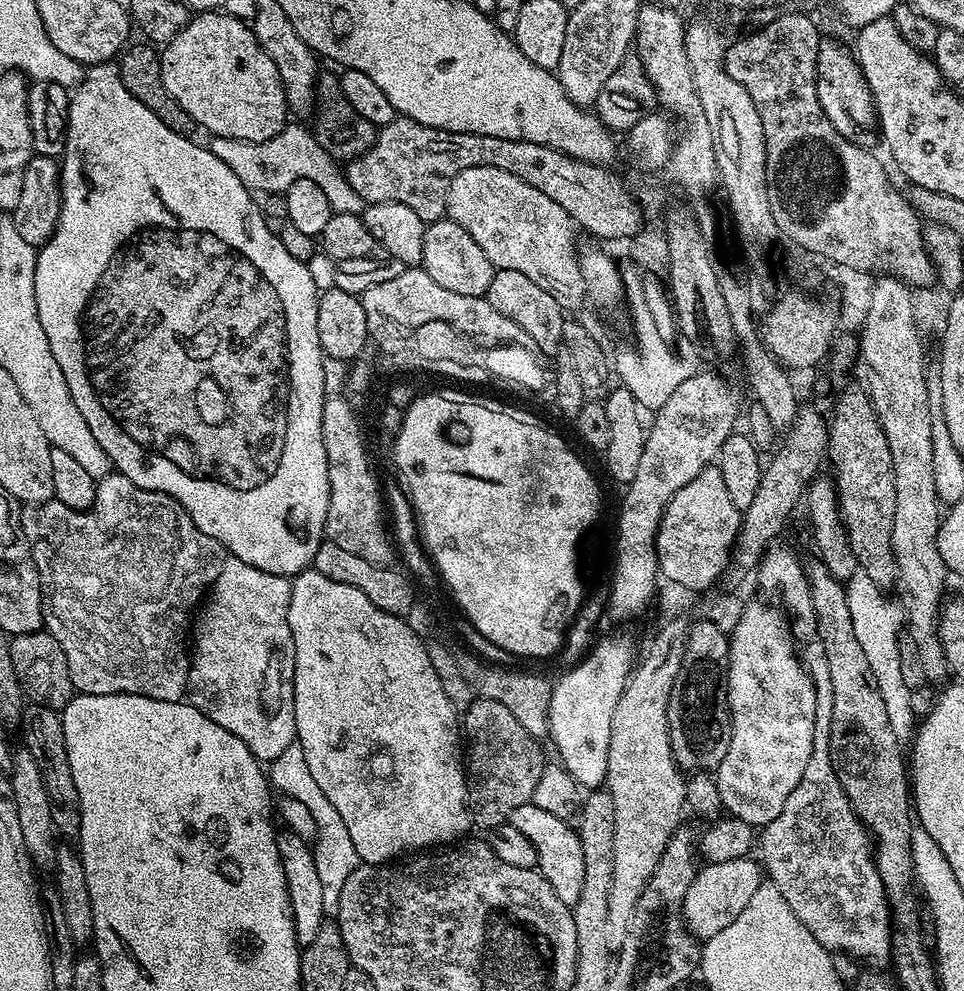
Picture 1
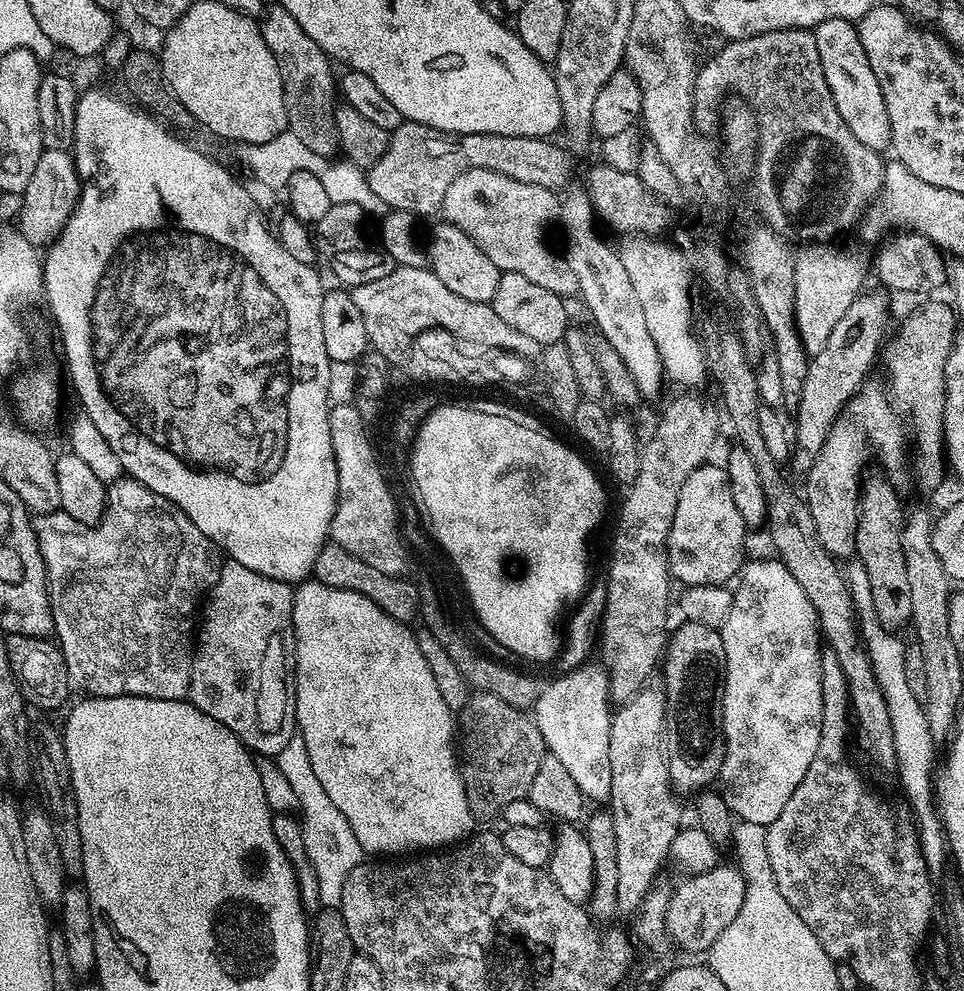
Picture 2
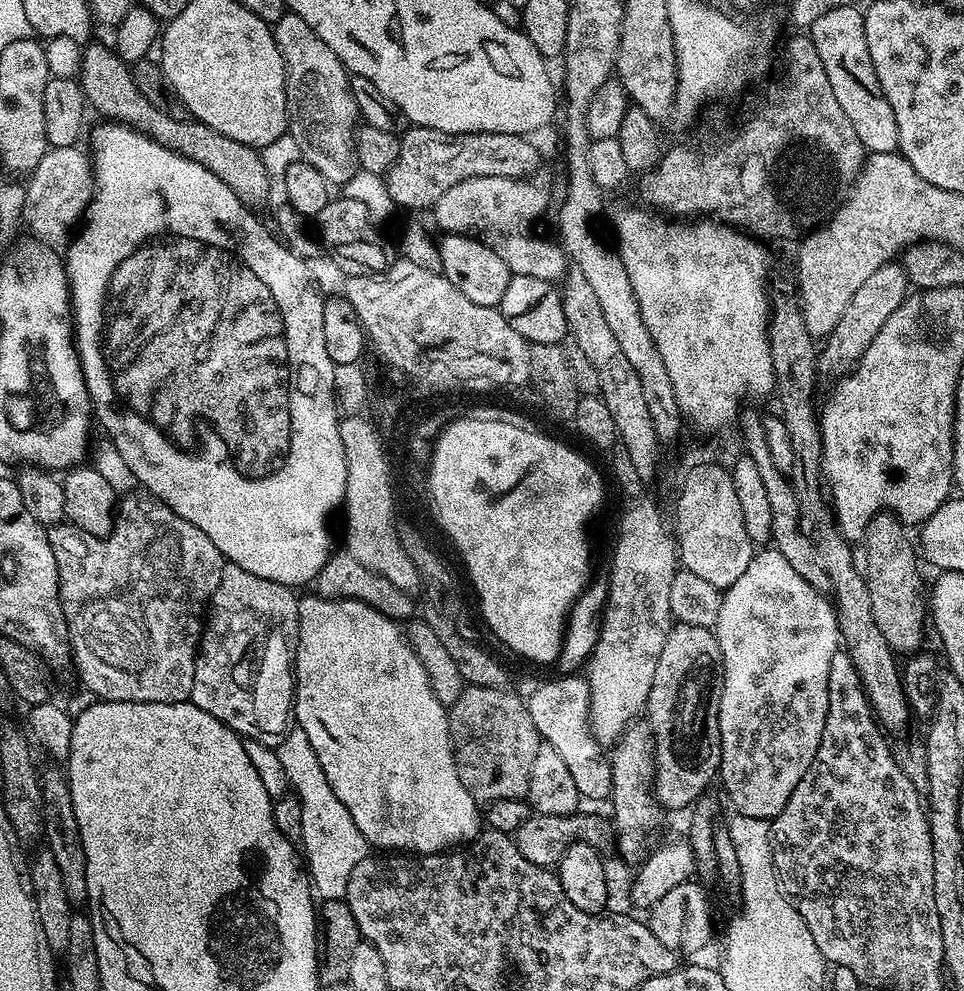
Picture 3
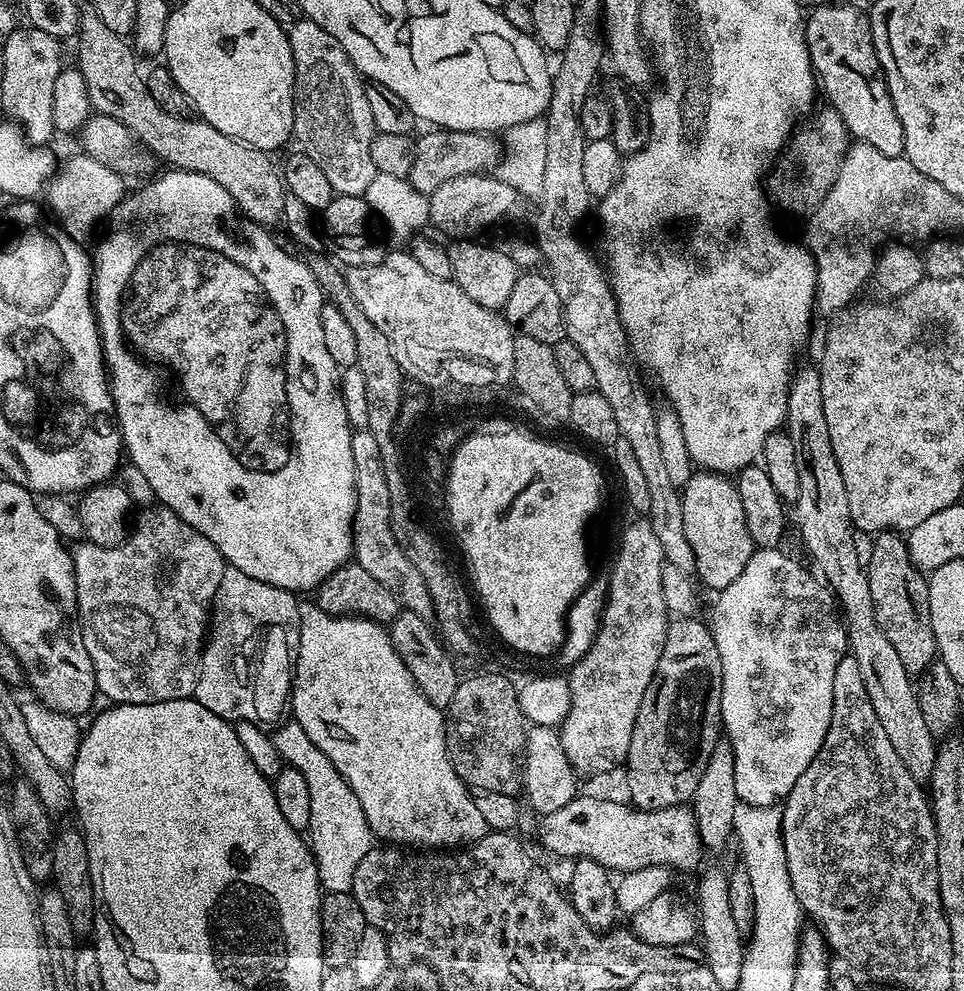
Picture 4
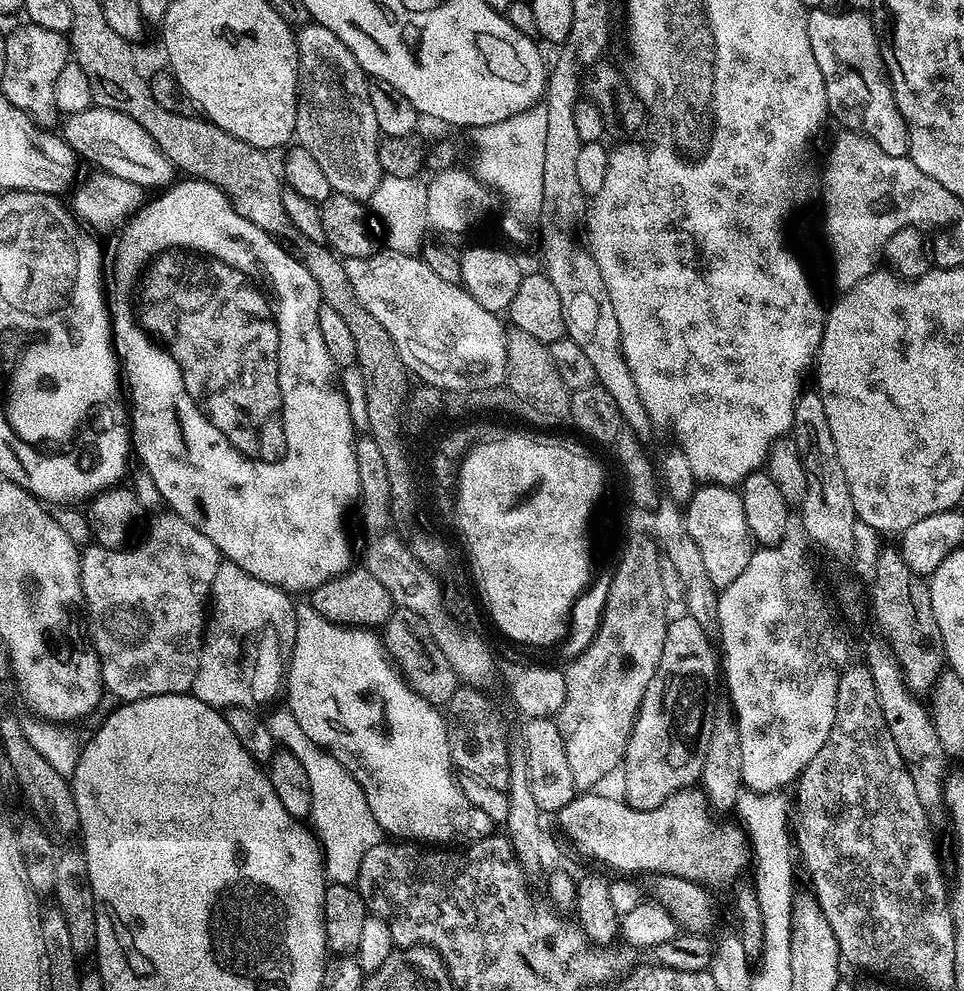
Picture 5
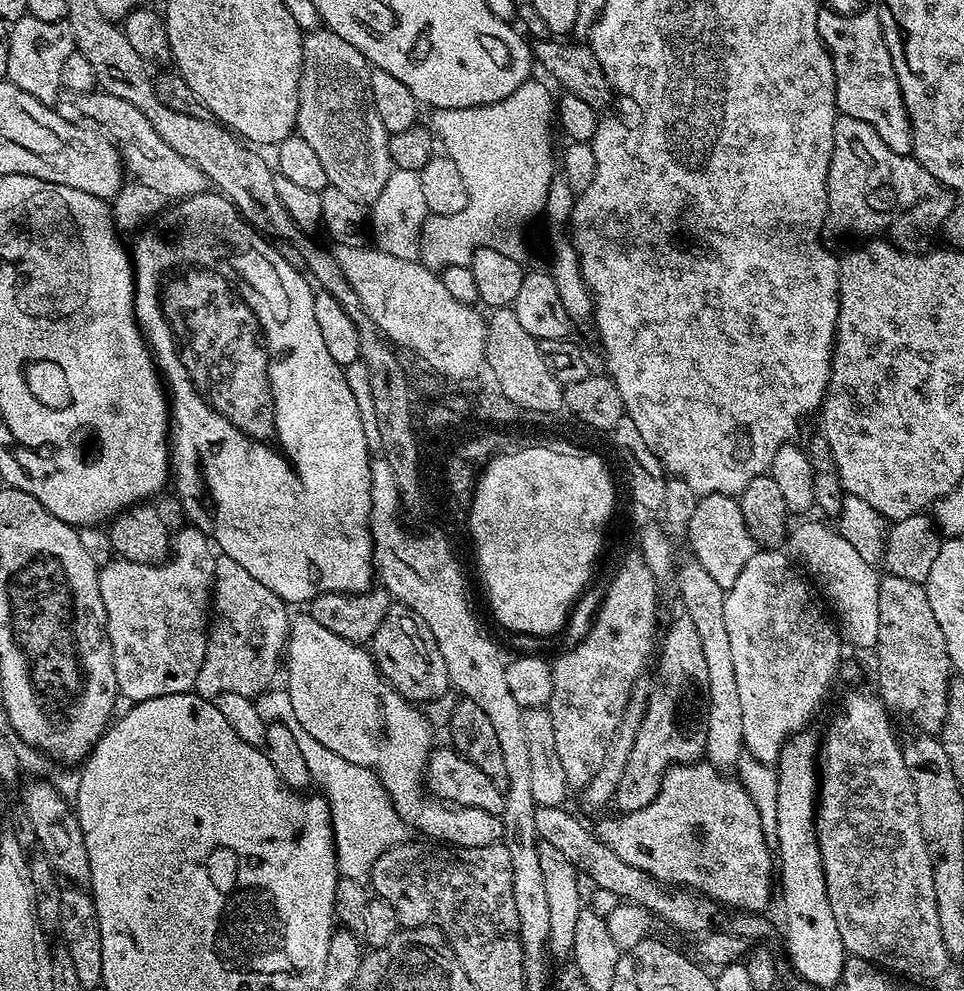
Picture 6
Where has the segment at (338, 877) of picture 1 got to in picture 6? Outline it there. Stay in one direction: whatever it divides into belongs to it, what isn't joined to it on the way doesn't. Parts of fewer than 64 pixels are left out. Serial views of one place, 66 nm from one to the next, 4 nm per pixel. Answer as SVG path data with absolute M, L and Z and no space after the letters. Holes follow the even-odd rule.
M280 698L280 700L270 701L268 708L266 707L266 716L269 721L284 724L286 730L290 730L290 734L294 734L294 743L297 744L302 758L306 758L306 766L312 775L312 784L321 788L317 789L322 793L324 801L328 803L330 818L332 819L332 841L336 847L337 873L346 878L354 878L361 882L367 881L371 877L374 862L378 862L380 855L393 848L395 844L405 843L409 839L408 835L410 835L404 821L400 819L400 815L394 810L386 790L380 785L379 778L376 777L371 768L354 766L354 762L346 762L346 758L334 754L334 750L326 750L326 746L322 746L322 742L315 740L302 727L302 722L298 722L298 718L294 718L294 706L290 706L288 699Z

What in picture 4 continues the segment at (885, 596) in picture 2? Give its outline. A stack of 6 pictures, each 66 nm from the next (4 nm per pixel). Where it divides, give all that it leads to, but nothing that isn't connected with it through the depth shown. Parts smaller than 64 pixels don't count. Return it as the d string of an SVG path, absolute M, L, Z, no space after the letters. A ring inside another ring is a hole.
M891 530L875 533L866 571L870 598L874 598L874 614L882 634L886 634L898 658L902 658L902 666L906 666L909 676L916 678L927 673L938 656L930 618L930 594L925 573L917 569L908 556L907 539Z

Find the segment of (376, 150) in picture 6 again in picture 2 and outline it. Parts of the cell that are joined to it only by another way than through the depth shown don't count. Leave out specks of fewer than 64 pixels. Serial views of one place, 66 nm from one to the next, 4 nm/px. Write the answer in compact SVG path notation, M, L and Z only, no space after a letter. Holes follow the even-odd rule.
M279 2L267 5L260 33L262 38L266 38L266 46L270 46L270 54L274 54L282 74L288 115L287 131L298 134L298 138L302 138L302 142L310 146L314 154L335 157L338 152L334 119L338 107L338 80L335 75L332 77L333 61L324 53L322 46L318 46L318 42L314 42L314 38L310 38L310 34L306 34L306 30L302 30L302 26L298 26L290 14L286 14Z

